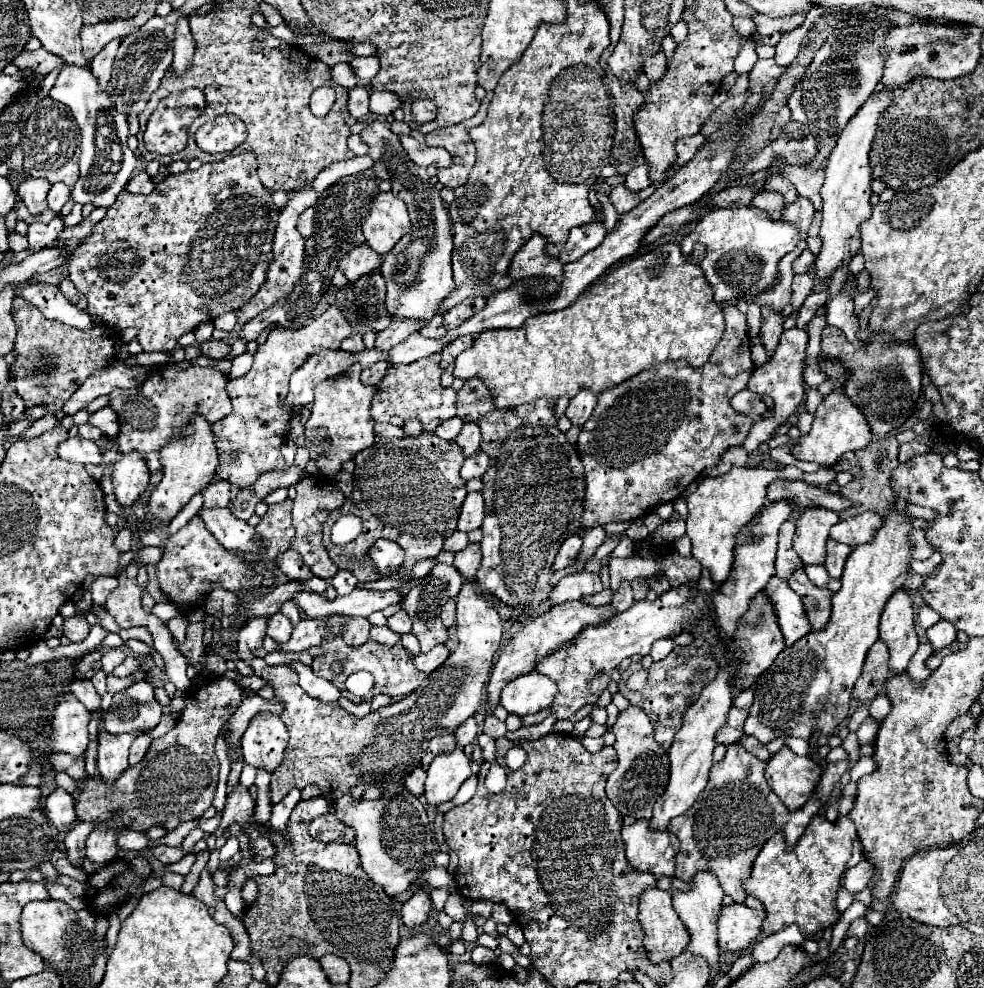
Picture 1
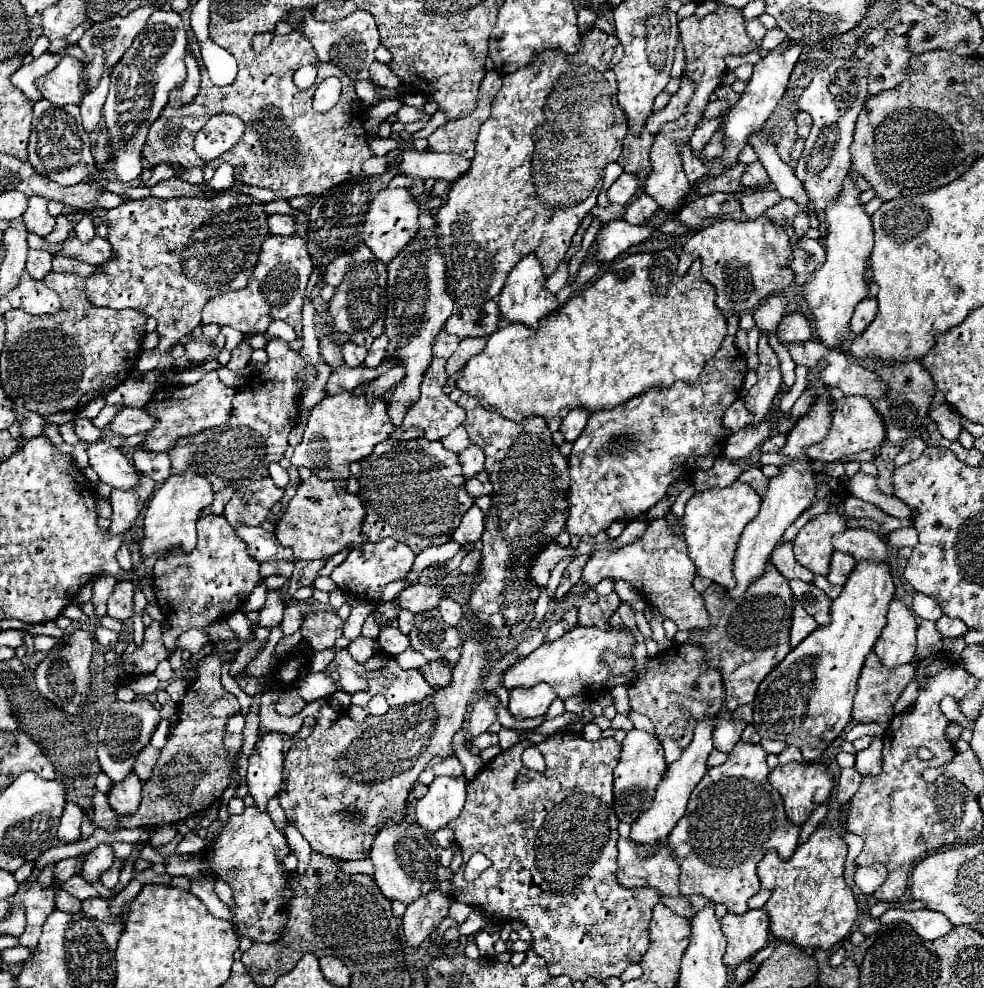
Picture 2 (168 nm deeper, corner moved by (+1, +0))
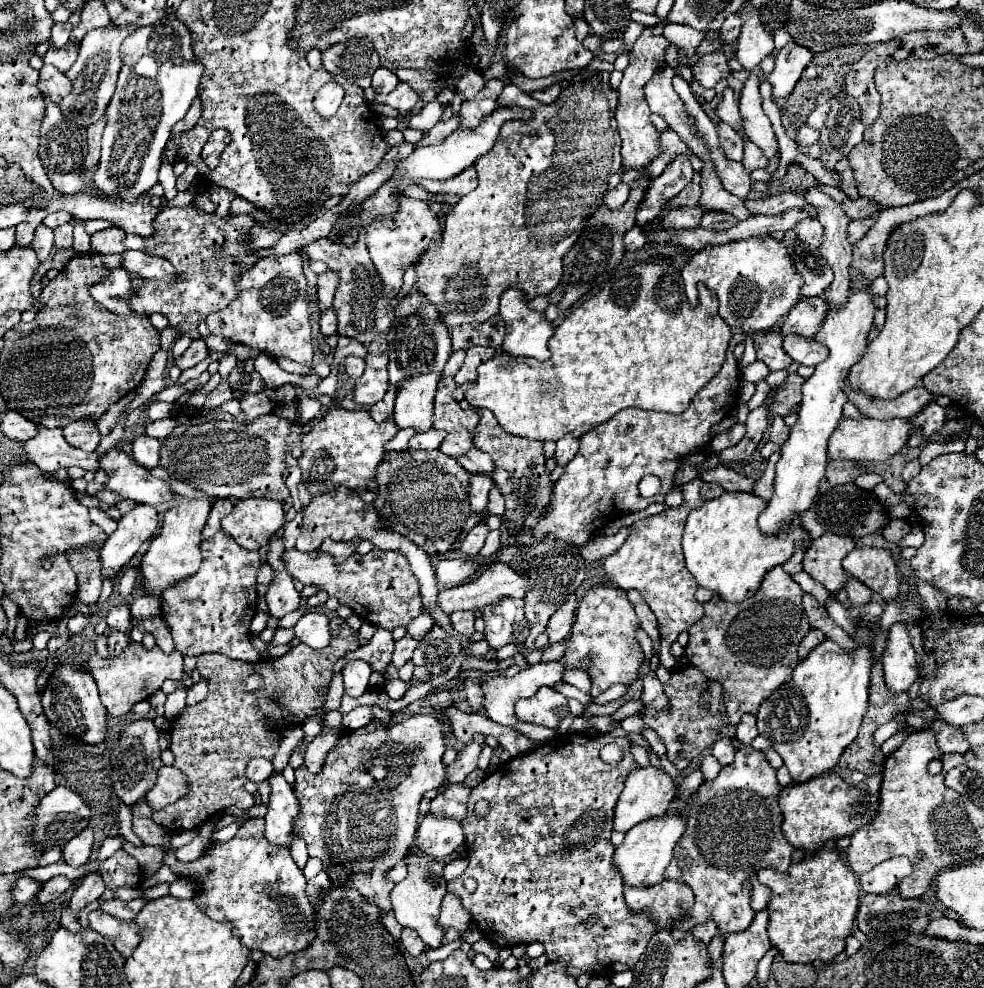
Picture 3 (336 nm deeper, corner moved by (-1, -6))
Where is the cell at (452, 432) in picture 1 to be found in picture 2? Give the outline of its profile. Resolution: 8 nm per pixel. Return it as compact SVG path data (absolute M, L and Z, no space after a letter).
M463 425L457 427L457 429L455 429L451 435L447 435L445 439L441 439L441 443L443 443L443 447L445 447L447 451L453 451L453 453L457 453L457 455L471 445L471 441L469 441L467 431L465 431Z

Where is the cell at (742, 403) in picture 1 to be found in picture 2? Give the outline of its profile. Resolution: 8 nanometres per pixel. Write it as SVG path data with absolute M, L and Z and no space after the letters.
M737 399L727 411L725 411L725 417L723 417L723 425L729 433L735 433L739 429L743 429L747 423L751 421L751 413L745 409L745 401L743 399Z

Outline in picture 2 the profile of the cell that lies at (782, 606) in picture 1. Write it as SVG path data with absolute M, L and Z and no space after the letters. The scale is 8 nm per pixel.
M795 603L795 611L793 611L793 627L791 627L791 647L797 647L809 633L813 633L819 625L815 623L815 619L799 605Z

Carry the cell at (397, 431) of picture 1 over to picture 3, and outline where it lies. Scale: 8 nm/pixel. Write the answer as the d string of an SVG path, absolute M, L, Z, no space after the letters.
M431 428L427 432L415 434L409 440L409 448L434 450L438 449L443 439L445 438L445 431Z

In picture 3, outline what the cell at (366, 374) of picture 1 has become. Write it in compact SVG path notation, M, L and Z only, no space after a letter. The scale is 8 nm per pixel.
M391 385L391 387L387 389L385 397L383 397L377 405L371 407L371 415L373 415L375 421L385 421L385 419L391 417L391 413L393 413L393 405L395 405L395 395L397 395L397 387Z

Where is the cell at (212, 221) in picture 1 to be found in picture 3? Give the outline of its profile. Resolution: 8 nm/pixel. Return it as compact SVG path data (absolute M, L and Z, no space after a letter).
M193 203L187 207L165 207L153 219L153 235L143 241L145 253L167 259L175 267L177 279L133 279L133 295L127 299L129 309L139 315L165 315L169 327L179 335L195 331L209 313L225 309L239 297L237 281L241 273L257 263L257 251L251 247L249 235L253 225L253 215L229 215L221 219L215 213L205 213Z

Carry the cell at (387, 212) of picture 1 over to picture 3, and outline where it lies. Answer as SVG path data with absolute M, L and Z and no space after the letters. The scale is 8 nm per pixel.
M401 195L397 199L397 203L399 203L397 213L387 215L387 217L385 215L377 217L365 229L367 249L369 249L369 255L373 259L373 265L375 265L377 273L379 273L379 277L385 283L387 295L399 293L399 289L403 285L405 269L419 261L419 257L429 249L431 241L441 239L439 217L429 211L429 205L425 201L417 201L417 199L409 199L409 197Z

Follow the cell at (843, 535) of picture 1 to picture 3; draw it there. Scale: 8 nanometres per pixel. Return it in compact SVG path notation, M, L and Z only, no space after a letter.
M861 547L853 549L843 559L843 569L861 579L873 593L883 599L895 599L899 595L899 577L897 567L887 549Z

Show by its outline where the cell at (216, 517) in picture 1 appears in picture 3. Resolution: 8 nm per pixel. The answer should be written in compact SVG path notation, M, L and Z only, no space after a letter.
M287 549L281 559L287 573L303 585L315 585L317 589L327 591L331 597L337 597L339 603L351 607L363 621L381 625L389 631L399 625L407 627L407 623L423 611L419 583L409 569L409 561L399 551L371 549L367 555L353 553L341 565L335 565L331 555L317 551L301 553L297 549Z

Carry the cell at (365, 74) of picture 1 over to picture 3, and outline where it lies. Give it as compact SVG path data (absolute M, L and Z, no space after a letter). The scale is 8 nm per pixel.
M379 67L379 69L373 73L373 83L371 83L371 87L373 87L375 93L391 93L397 85L399 85L399 79L397 79L397 75L395 75L393 71Z

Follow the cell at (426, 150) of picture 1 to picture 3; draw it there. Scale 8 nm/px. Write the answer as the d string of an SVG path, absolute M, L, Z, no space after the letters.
M467 167L459 175L445 179L445 181L431 181L421 179L419 187L423 187L429 193L449 193L449 195L465 195L477 187L477 173L473 167Z

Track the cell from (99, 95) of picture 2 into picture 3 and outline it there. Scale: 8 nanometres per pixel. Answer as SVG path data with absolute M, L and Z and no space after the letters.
M101 117L97 123L93 123L93 125L87 127L87 141L89 141L89 153L87 153L87 161L85 161L87 169L91 169L99 161L103 127L105 127L105 117Z

